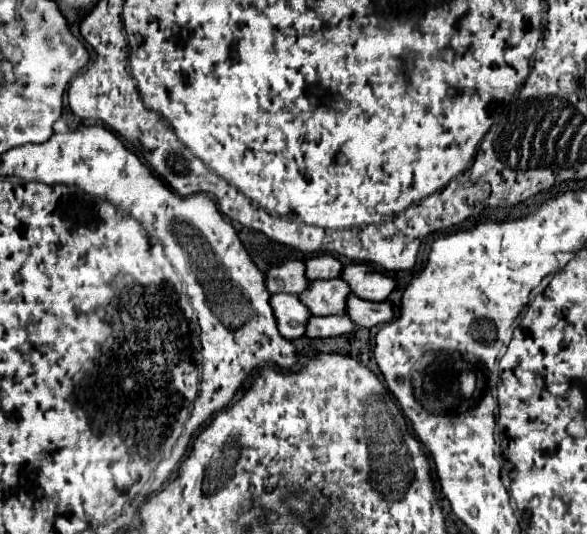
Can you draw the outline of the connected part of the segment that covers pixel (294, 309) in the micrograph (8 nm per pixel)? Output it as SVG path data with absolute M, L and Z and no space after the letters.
M277 293L271 295L271 307L277 315L277 329L285 339L299 339L305 333L305 323L311 317L309 309L299 301L297 295Z

